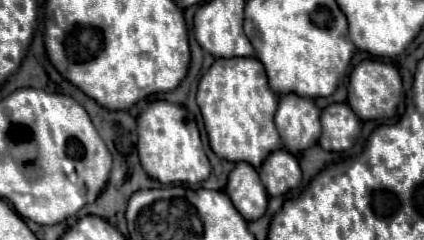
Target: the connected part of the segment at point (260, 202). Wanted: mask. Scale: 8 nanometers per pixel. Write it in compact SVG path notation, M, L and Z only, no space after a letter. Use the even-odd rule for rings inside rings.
M249 163L235 165L235 169L229 173L225 191L229 193L233 205L245 217L245 221L259 219L267 209L269 195L265 193L257 171Z

